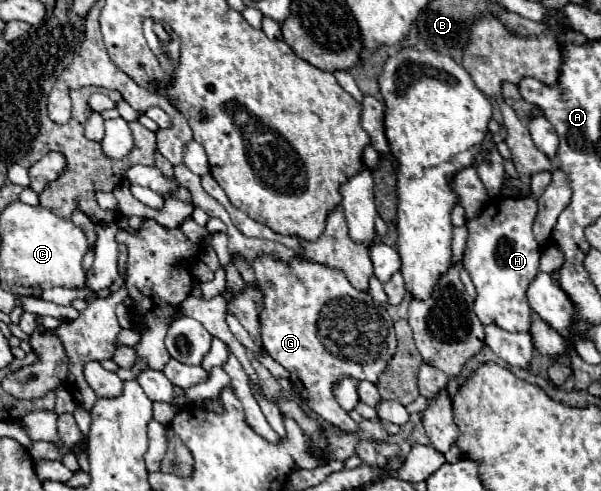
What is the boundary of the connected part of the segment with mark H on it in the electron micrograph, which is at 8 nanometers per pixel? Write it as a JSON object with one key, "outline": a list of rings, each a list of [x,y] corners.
{"outline":[[[502,197],[494,199],[486,205],[486,209],[468,225],[468,241],[464,249],[464,267],[470,273],[472,283],[476,285],[476,301],[474,309],[478,319],[488,325],[494,323],[506,331],[528,331],[532,323],[532,311],[528,309],[524,289],[528,287],[528,281],[536,277],[538,273],[538,259],[540,259],[540,245],[532,233],[532,223],[536,219],[536,201],[530,197],[516,199],[516,197]]]}

